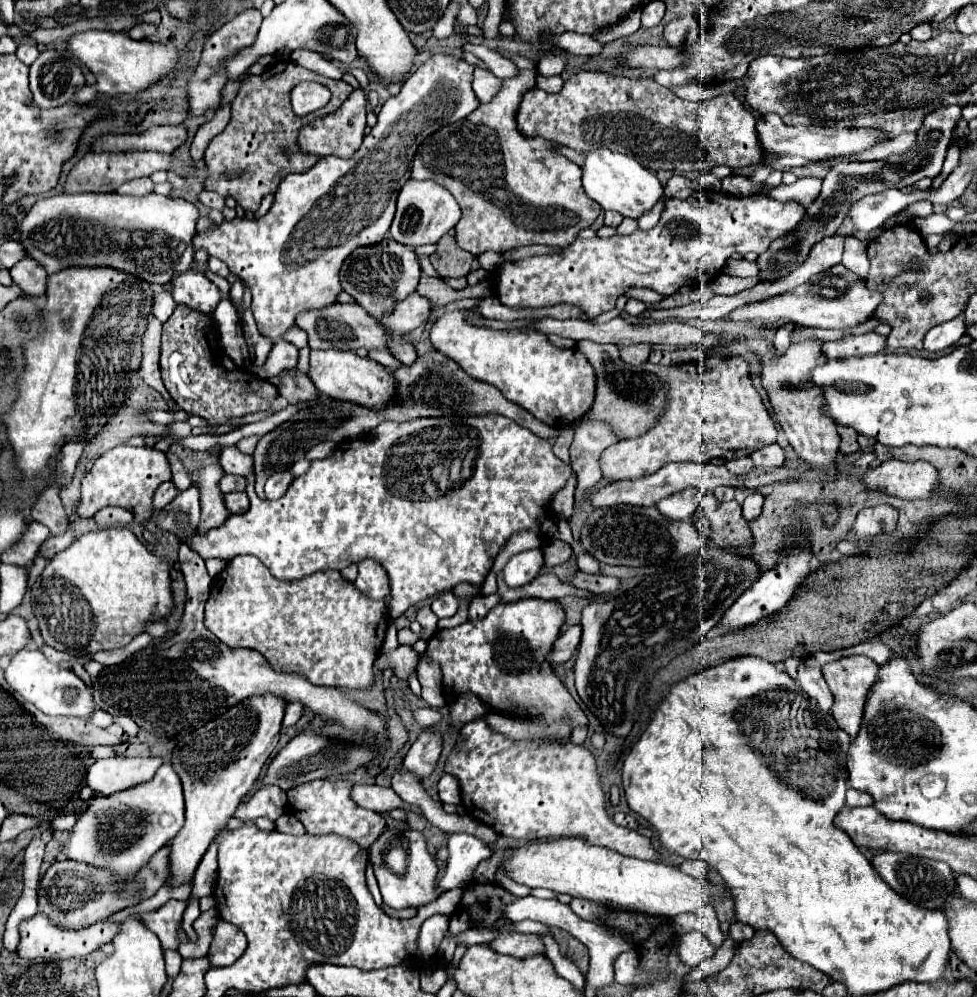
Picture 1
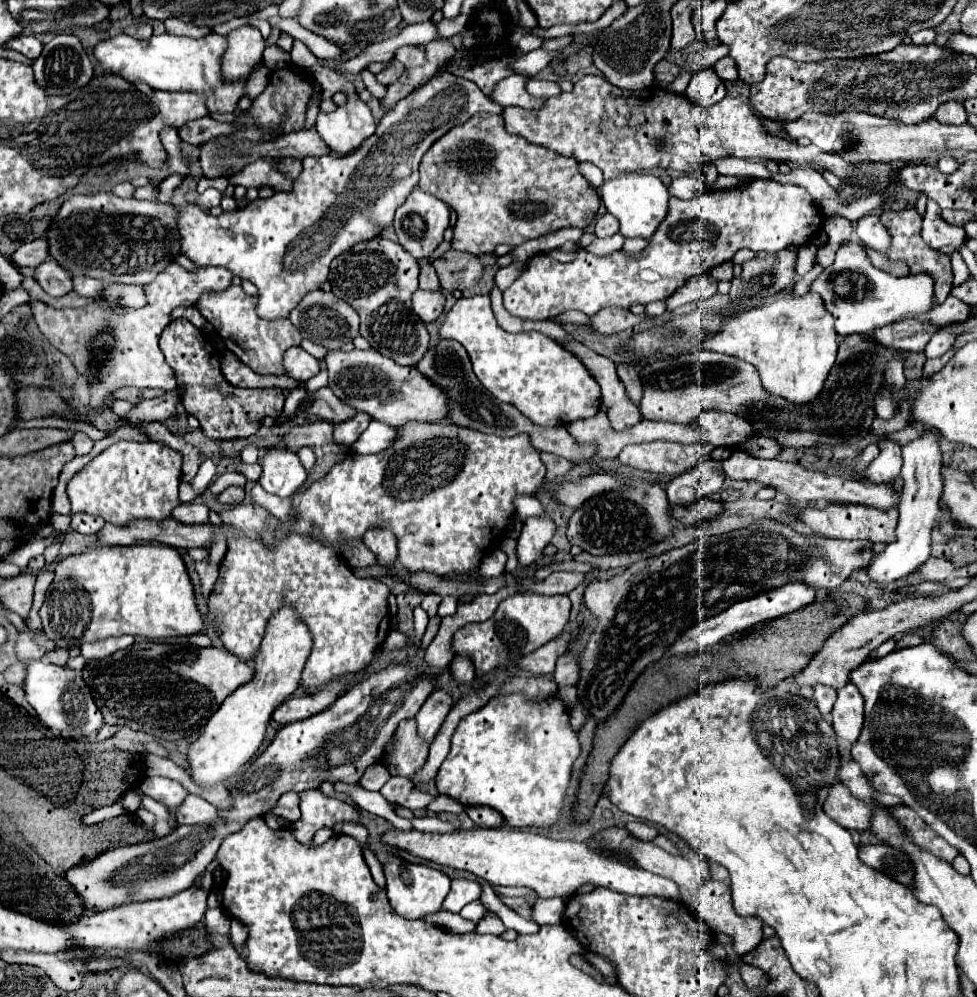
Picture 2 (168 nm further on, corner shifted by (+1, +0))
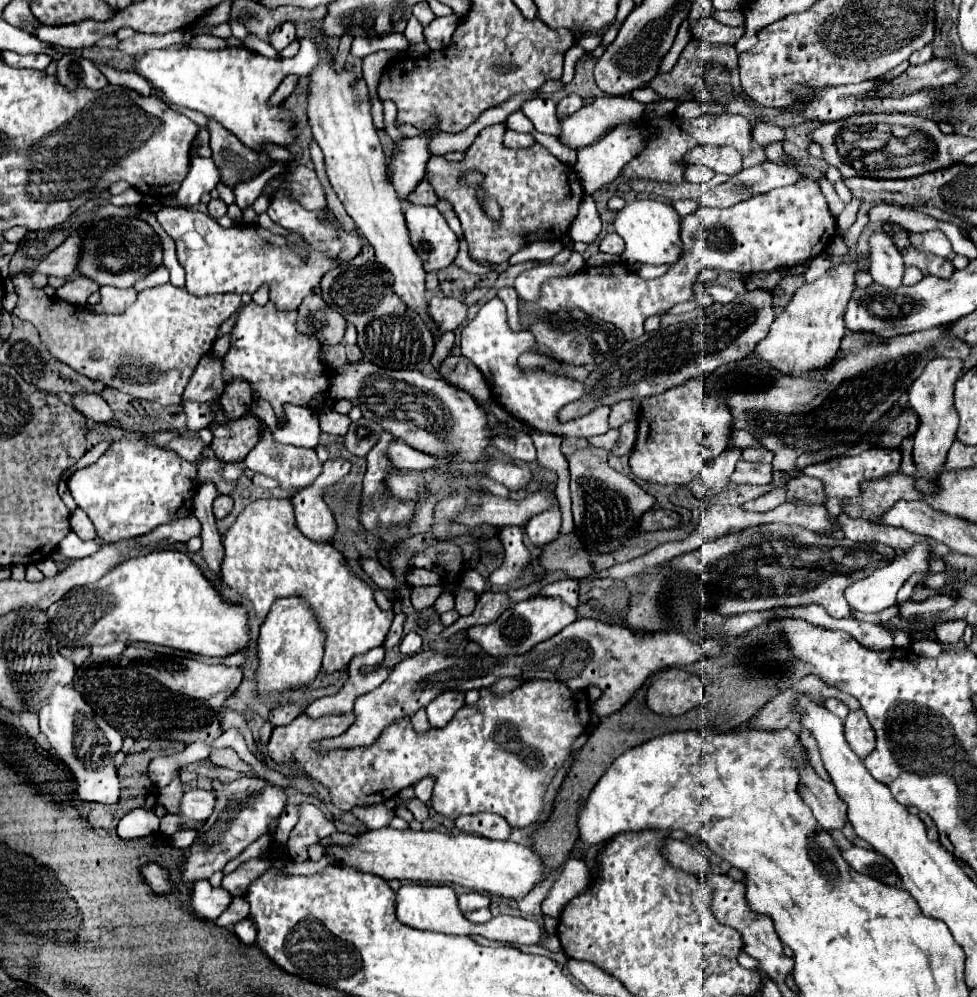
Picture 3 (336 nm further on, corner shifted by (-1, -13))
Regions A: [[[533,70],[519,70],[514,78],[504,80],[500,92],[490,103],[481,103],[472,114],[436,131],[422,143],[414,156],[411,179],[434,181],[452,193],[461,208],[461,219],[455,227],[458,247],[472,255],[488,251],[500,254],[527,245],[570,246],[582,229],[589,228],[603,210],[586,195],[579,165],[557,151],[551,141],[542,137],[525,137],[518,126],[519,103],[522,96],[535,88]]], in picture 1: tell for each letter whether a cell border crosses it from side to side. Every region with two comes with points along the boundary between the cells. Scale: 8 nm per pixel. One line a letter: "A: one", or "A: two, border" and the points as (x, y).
A: one

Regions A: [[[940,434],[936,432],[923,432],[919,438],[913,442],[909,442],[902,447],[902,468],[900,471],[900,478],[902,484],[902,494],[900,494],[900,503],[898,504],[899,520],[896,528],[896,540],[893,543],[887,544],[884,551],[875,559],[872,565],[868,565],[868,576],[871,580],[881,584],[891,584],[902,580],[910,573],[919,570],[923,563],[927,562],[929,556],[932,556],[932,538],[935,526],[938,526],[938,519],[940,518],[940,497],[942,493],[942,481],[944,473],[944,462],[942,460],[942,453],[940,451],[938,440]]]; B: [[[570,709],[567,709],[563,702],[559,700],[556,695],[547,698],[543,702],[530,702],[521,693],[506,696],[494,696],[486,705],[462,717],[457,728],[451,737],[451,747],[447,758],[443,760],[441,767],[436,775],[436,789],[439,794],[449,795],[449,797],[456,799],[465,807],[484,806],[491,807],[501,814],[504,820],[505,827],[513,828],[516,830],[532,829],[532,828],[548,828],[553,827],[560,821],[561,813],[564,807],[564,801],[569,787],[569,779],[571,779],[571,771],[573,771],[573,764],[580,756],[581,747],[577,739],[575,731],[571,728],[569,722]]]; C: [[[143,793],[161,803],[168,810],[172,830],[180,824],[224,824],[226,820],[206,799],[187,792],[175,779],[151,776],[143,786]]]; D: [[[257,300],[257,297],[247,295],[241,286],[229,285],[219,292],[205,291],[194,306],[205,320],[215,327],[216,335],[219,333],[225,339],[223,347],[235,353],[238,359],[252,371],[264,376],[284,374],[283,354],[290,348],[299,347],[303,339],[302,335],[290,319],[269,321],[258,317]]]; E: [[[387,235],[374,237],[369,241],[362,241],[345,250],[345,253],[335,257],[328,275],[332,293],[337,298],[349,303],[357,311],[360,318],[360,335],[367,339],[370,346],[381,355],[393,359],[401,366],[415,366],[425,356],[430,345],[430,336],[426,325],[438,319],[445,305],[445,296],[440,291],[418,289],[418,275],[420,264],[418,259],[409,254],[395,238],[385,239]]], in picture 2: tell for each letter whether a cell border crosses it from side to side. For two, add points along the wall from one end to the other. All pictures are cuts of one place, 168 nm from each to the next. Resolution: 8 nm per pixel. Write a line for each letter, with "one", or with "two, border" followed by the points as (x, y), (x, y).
A: one
B: one
C: two, border (189, 793), (177, 808), (175, 815), (179, 824)
D: one
E: two, border (418, 289), (412, 293), (410, 308), (425, 326)

